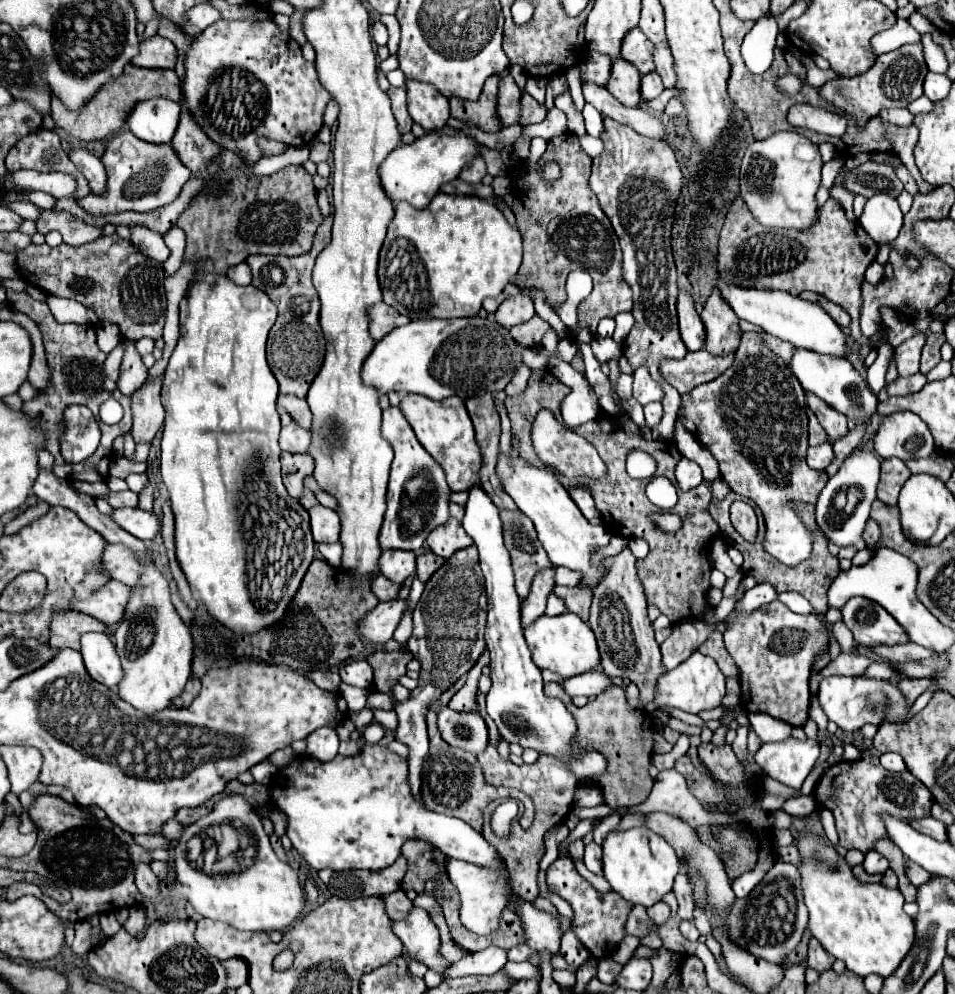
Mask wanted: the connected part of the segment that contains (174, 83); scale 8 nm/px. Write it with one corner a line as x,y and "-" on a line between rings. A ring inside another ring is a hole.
127,64
123,76
115,78
113,82
107,82
87,102
87,106
85,106
85,110
81,110
81,114
67,112
65,106
61,106
61,102
57,102
57,98
53,98
51,116
53,116
57,128
63,128
69,136
73,136
81,142
105,140
107,136
117,134
125,126
125,120
129,118
129,114
131,114
131,110
135,108
137,102
157,98
157,96
179,100
179,80
177,80
175,70
151,70
151,68
139,68
139,66

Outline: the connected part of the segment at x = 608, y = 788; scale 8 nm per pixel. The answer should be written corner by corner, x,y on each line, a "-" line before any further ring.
545,684
545,694
559,698
577,722
577,742
585,750
601,752
607,760
607,770
599,777
598,784
603,792
605,803
610,808
637,806
649,796
654,780
649,775
651,752
653,752
653,718
639,710
639,736
637,736
637,710
633,710
625,700
625,690
619,686
607,688
593,702
577,708
565,690
557,684

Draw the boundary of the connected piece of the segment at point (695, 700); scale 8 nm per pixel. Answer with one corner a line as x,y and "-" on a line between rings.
693,652
675,670
659,676
657,686
655,686
655,700
647,706
647,712
653,712
661,706
671,706
671,708
679,708
679,710
685,710
691,714
699,714
701,710
717,708
721,704
723,696
725,696
725,676
719,670
717,662
701,652

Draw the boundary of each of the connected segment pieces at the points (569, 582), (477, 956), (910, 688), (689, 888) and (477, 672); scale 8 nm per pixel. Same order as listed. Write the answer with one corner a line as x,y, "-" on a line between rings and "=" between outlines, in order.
563,566
557,567
555,571
555,583
556,585
571,588
577,587
581,584
581,574
=
497,946
485,948
481,952
467,952
465,958
461,958
457,964
451,964
447,978
457,978
457,976
491,976
499,972
507,962
507,952
503,952
=
901,678
901,680
895,682
895,686
903,692
907,706
913,706
913,702
915,702
925,690
929,690
931,680
929,680
929,678
921,678
921,680
917,680
917,678
=
677,874
675,876
675,884
673,884
673,892
679,900
679,910
677,910
677,918
679,920
693,920
693,884
689,882
687,874
=
489,650
483,652
483,656
477,660
473,670
467,674
465,686
451,698
449,708
457,712
477,712
477,684
481,678
481,668
489,664

